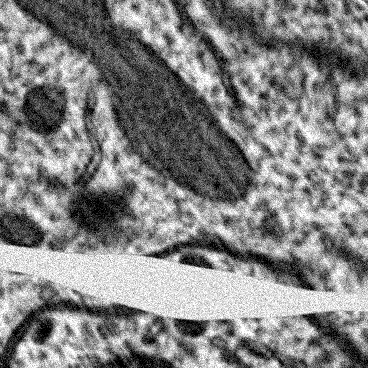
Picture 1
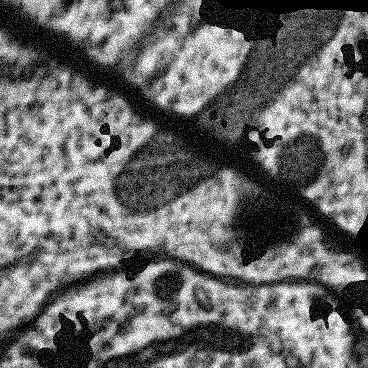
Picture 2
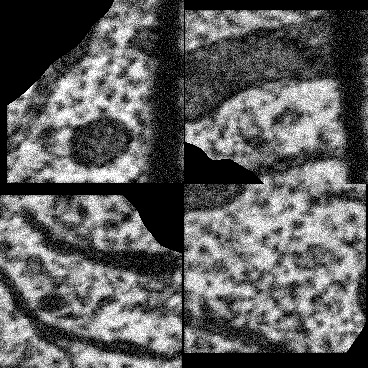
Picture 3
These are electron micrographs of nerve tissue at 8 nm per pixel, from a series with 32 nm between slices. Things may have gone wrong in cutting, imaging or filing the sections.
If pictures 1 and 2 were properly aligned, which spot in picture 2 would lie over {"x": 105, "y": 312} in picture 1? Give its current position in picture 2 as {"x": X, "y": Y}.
{"x": 252, "y": 283}

